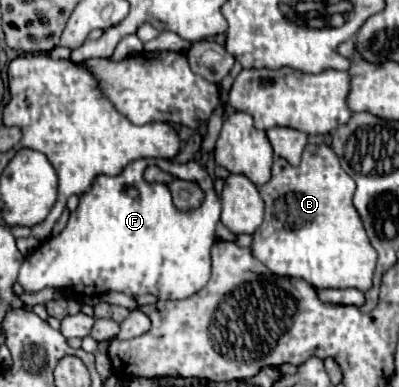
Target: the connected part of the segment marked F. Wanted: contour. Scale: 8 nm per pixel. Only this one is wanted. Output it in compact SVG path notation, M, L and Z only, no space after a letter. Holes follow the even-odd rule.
M158 158L136 160L116 176L100 174L96 178L92 188L80 196L80 204L70 214L66 228L58 236L50 236L48 240L44 240L36 250L32 250L32 254L24 258L18 282L24 292L40 292L44 288L70 288L76 290L76 294L80 296L100 296L114 290L128 296L154 294L160 300L182 300L202 290L210 280L210 248L216 242L214 228L218 220L220 200L214 192L212 178L200 164L196 164L194 160L186 164ZM150 164L156 164L182 180L198 182L198 186L206 192L202 206L192 212L180 212L178 208L174 208L166 184L150 184L144 180L144 170Z

